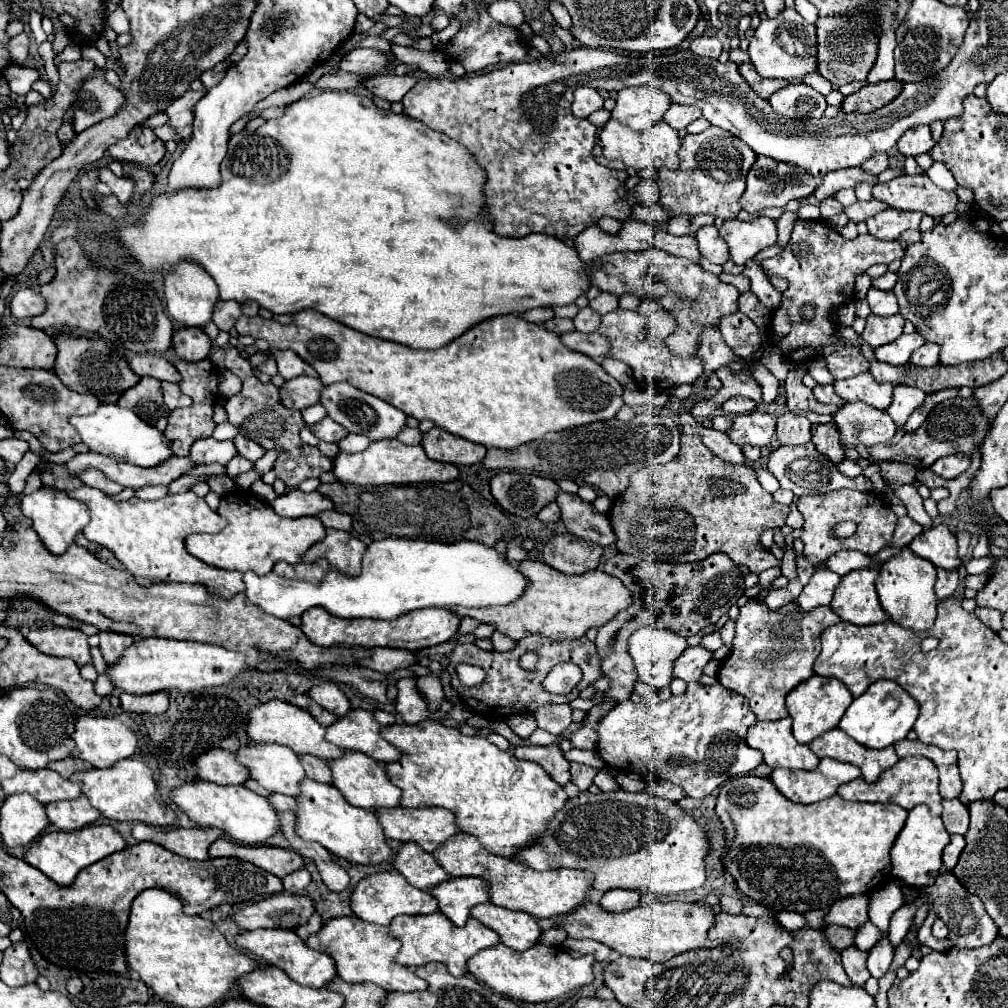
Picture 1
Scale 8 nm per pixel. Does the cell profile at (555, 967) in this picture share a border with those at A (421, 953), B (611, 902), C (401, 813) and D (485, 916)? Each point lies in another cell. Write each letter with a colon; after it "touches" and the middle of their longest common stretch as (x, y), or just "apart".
A: touches (477, 952)
B: apart
C: apart
D: touches (515, 949)

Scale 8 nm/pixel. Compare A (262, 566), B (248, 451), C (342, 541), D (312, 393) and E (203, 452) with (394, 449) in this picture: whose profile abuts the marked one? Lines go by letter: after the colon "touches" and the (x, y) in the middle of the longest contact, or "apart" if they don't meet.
A: apart
B: apart
C: apart
D: apart
E: apart

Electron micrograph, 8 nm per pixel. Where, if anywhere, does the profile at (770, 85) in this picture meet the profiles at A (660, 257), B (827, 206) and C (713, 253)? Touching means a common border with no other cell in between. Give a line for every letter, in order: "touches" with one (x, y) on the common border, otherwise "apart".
A: apart
B: apart
C: apart

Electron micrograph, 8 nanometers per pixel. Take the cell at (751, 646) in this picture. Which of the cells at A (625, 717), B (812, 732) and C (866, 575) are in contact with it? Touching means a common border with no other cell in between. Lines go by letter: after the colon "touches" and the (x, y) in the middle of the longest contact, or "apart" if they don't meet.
A: touches (741, 695)
B: touches (794, 689)
C: touches (835, 612)

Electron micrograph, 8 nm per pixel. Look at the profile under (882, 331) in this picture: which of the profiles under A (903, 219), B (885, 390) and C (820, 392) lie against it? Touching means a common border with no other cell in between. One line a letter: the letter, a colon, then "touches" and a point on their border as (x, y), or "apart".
A: apart
B: apart
C: apart

